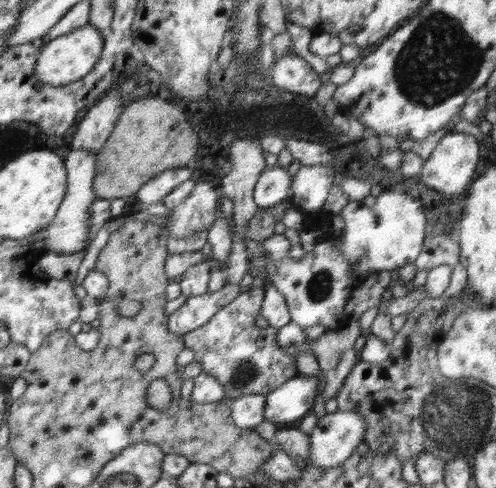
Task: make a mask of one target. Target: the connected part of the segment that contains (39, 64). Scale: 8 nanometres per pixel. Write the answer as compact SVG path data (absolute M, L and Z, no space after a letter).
M88 24L66 35L58 36L52 41L48 41L41 49L40 56L33 64L32 71L44 85L52 87L71 85L77 79L83 79L84 76L89 75L95 69L103 50L104 40L102 40L100 32L98 32L96 26Z

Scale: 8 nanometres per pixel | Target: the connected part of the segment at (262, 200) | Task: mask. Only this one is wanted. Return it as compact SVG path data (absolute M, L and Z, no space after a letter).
M275 165L268 167L253 188L253 199L259 208L269 212L277 204L280 204L291 192L293 170L284 170Z

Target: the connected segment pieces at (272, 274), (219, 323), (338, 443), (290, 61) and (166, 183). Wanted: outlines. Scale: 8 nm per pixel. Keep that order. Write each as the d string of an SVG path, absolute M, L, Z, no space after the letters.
M388 189L388 191L382 191L378 196L372 196L371 194L362 200L352 200L348 203L348 206L344 208L342 218L344 219L345 225L344 233L342 233L342 245L340 245L340 248L336 248L337 246L331 245L330 239L328 238L329 235L325 234L327 235L327 238L324 239L324 241L317 243L312 250L305 252L300 259L287 256L286 258L281 258L280 260L270 260L270 264L268 264L268 268L266 268L266 270L268 270L268 274L266 275L267 278L273 283L274 288L276 288L280 294L284 295L286 305L289 309L291 322L299 324L301 327L322 325L325 326L327 330L339 331L340 329L348 326L348 324L350 324L351 316L344 312L344 308L348 306L348 300L352 300L352 294L354 294L355 288L359 287L366 279L370 278L370 276L376 274L377 272L391 271L395 268L399 269L402 266L406 266L406 264L410 264L410 262L414 262L422 250L425 235L430 229L426 223L424 209L421 207L421 202L411 197L410 194L399 190L389 191Z
M264 278L263 287L250 288L244 293L240 293L228 305L218 310L206 324L183 334L183 347L194 351L194 361L202 367L204 373L220 381L224 387L226 401L247 394L267 395L298 374L295 357L288 356L287 352L282 352L277 345L277 329L270 326L268 328L256 326L256 316L260 314L263 306L265 287L266 278Z
M337 410L319 418L309 434L311 464L320 470L339 467L363 442L365 424L357 412Z
M292 52L274 61L272 82L281 91L315 97L325 80L312 69L306 60Z
M193 166L160 172L160 175L154 176L154 178L151 178L139 188L139 191L135 194L136 200L142 205L160 202L174 188L190 180L192 172Z

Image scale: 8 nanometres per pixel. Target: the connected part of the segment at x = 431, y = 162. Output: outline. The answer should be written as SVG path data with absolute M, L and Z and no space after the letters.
M448 132L438 142L430 158L424 162L419 175L420 183L432 187L440 193L446 194L450 198L460 198L468 193L466 188L472 182L472 176L476 172L479 162L480 143L475 136L462 132Z

